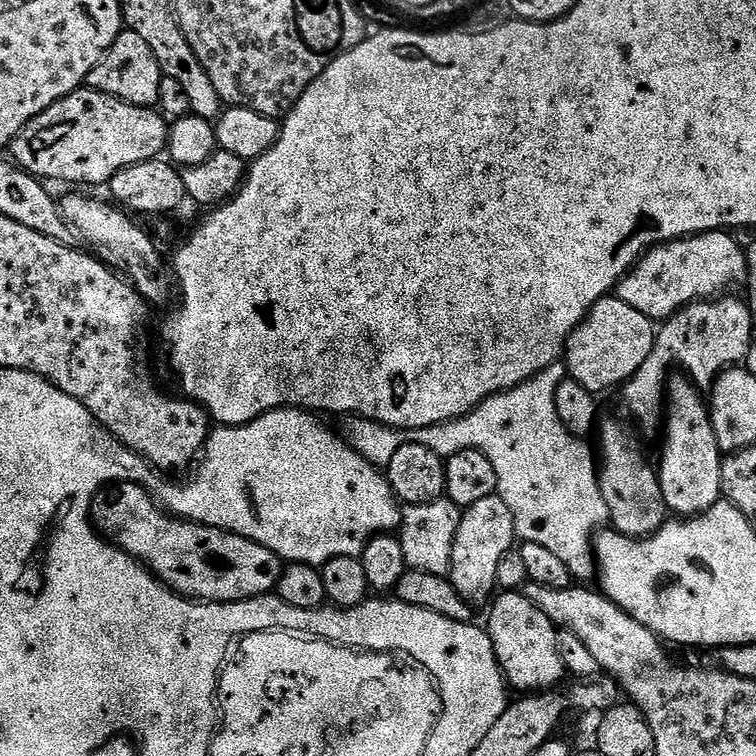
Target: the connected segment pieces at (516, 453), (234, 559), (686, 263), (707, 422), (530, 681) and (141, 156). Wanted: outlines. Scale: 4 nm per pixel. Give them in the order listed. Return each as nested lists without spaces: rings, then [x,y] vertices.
[[[563,363],[551,364],[546,366],[546,370],[534,374],[534,378],[505,392],[486,397],[477,408],[456,420],[415,429],[410,440],[445,458],[462,450],[478,450],[486,454],[486,458],[490,458],[490,466],[494,466],[497,493],[502,502],[506,502],[510,514],[514,514],[517,537],[525,544],[551,550],[563,562],[566,570],[570,570],[573,581],[592,582],[598,576],[594,541],[601,529],[609,523],[608,507],[606,498],[602,498],[598,460],[593,449],[591,452],[581,437],[571,436],[566,426],[558,422],[558,410],[554,410],[554,394],[558,394],[558,386],[565,379],[566,369]]]
[[[117,482],[100,489],[92,498],[90,519],[99,535],[109,544],[140,561],[161,584],[189,600],[209,604],[239,604],[241,600],[264,598],[280,580],[282,561],[266,546],[250,542],[233,532],[223,532],[191,520],[173,518],[152,496],[147,487],[131,482]]]
[[[728,230],[719,232],[699,232],[696,236],[683,236],[680,240],[669,240],[667,244],[657,244],[649,248],[634,267],[624,275],[616,285],[614,292],[626,306],[634,306],[646,318],[654,322],[669,320],[672,315],[685,308],[688,304],[701,300],[711,300],[727,293],[731,284],[745,279],[748,271],[748,258],[745,249],[735,240],[733,233]]]
[[[673,377],[666,386],[664,431],[666,438],[662,448],[657,476],[663,500],[669,511],[680,518],[691,518],[708,512],[721,501],[724,454],[717,446],[709,407],[700,398],[701,391],[687,377]]]
[[[520,590],[514,592],[501,591],[491,601],[491,608],[492,613],[488,616],[486,631],[492,640],[494,654],[498,658],[500,669],[504,671],[505,680],[515,691],[517,688],[520,694],[536,694],[541,690],[555,689],[556,683],[562,678],[565,679],[566,676],[562,654],[558,654],[558,629],[556,625],[550,622],[550,618],[546,618],[546,614],[542,614],[542,610],[538,610],[534,606],[534,602],[526,599],[523,591]]]
[[[82,86],[77,92],[72,92],[66,98],[54,102],[50,110],[38,114],[38,118],[28,123],[12,141],[10,156],[25,172],[44,182],[61,180],[64,184],[72,184],[68,186],[80,186],[76,184],[104,186],[114,174],[118,174],[118,170],[138,166],[138,162],[157,159],[167,149],[169,127],[169,121],[165,120],[159,111],[139,108]]]

